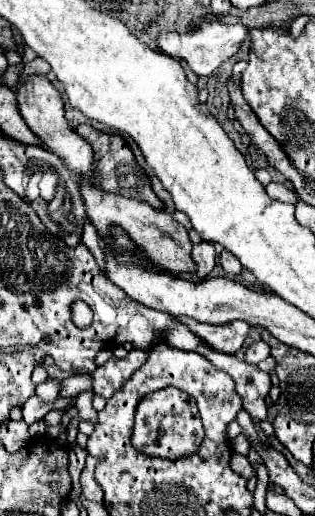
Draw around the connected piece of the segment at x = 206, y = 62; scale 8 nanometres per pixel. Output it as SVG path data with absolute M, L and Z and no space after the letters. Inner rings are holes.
M205 21L205 23L201 23L199 29L187 31L183 35L179 35L179 33L161 33L161 37L157 39L157 45L163 53L167 53L175 59L185 59L187 65L197 75L211 75L223 61L227 61L229 57L233 57L241 51L241 45L243 45L247 35L249 35L249 29L241 23L223 25L223 23L215 23L215 21Z

